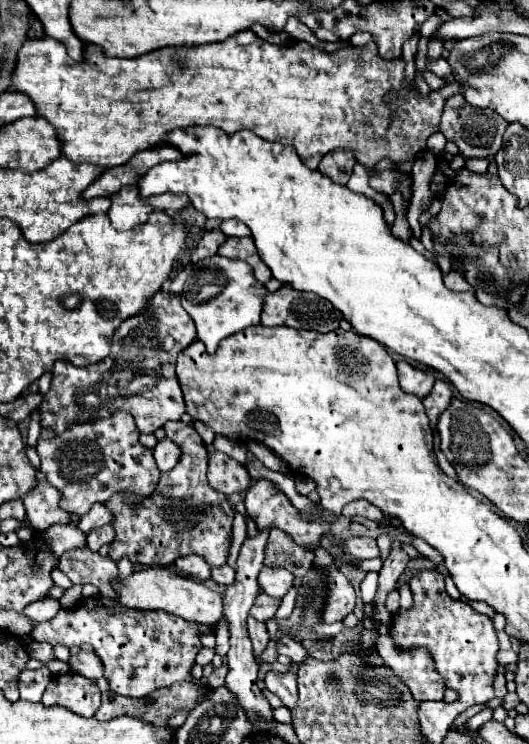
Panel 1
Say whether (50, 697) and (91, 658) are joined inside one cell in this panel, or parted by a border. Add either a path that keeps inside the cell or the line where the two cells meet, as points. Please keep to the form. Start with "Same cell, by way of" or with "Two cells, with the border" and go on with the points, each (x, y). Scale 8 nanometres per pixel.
Two cells, with the border (71, 670), (77, 672), (77, 674), (81, 674), (81, 676), (84, 676), (85, 678), (90, 678), (91, 680), (95, 681)

